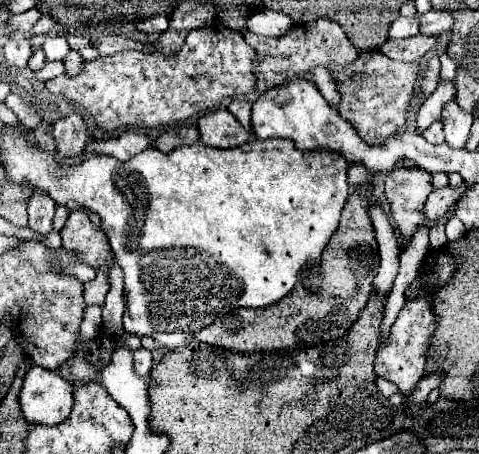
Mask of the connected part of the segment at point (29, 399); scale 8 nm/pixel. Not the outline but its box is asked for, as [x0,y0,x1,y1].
[20,366,72,426]

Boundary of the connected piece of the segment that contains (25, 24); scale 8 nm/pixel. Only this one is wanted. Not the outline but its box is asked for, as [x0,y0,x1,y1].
[10,10,42,32]

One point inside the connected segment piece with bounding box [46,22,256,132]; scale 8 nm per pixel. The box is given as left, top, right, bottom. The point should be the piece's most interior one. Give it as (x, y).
(131, 88)

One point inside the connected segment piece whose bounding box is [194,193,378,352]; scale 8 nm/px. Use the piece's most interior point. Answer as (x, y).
(328, 296)

